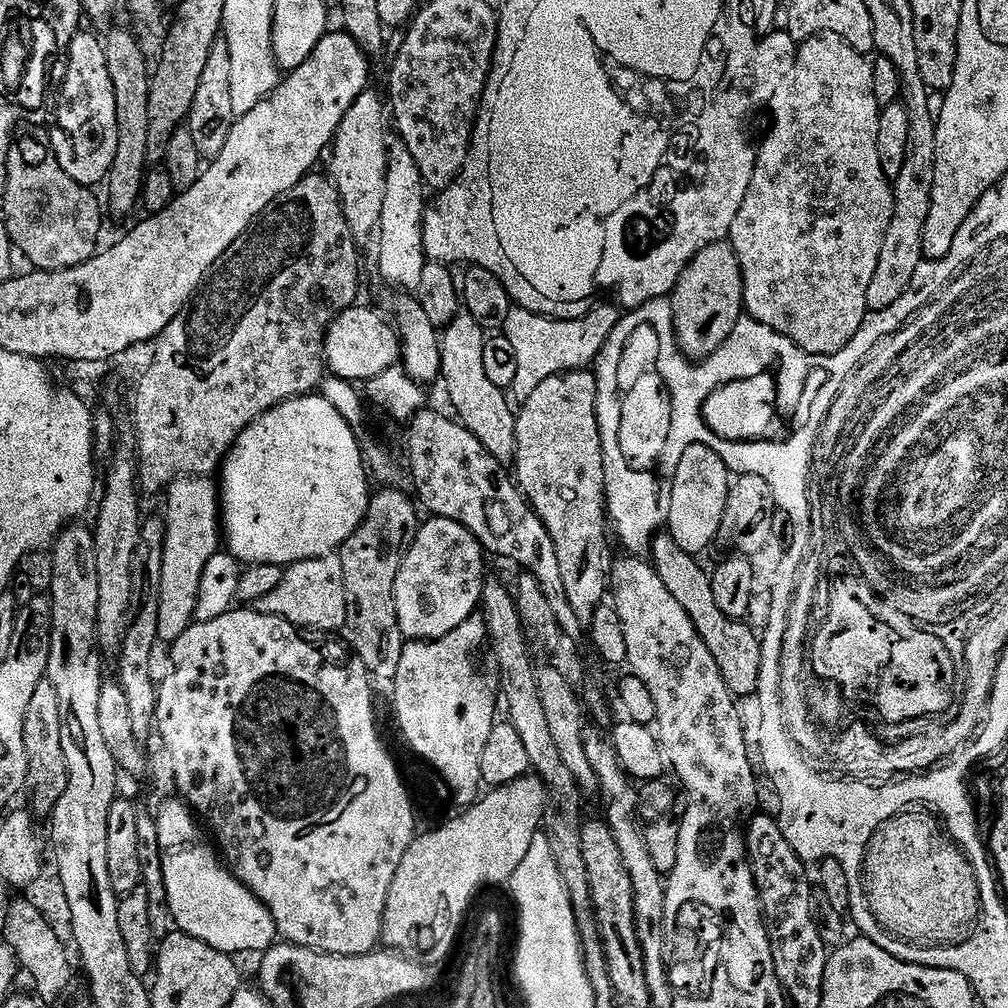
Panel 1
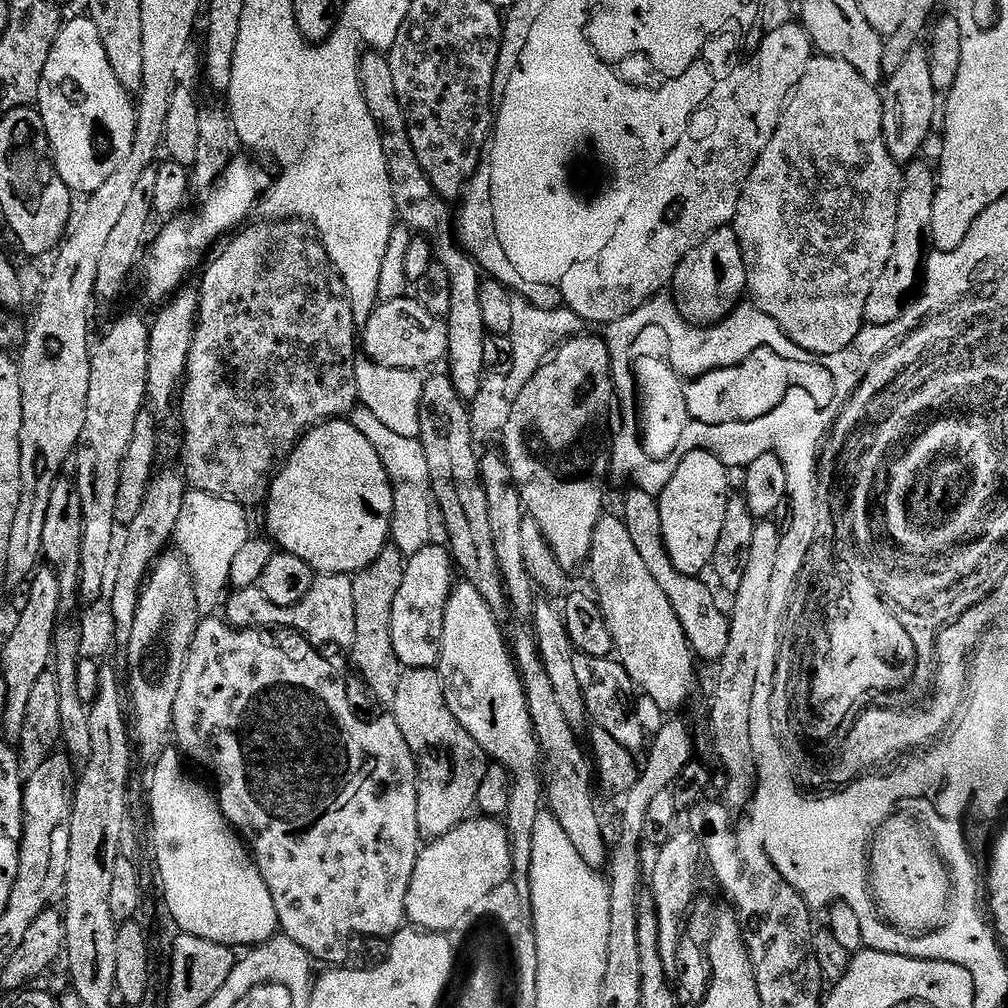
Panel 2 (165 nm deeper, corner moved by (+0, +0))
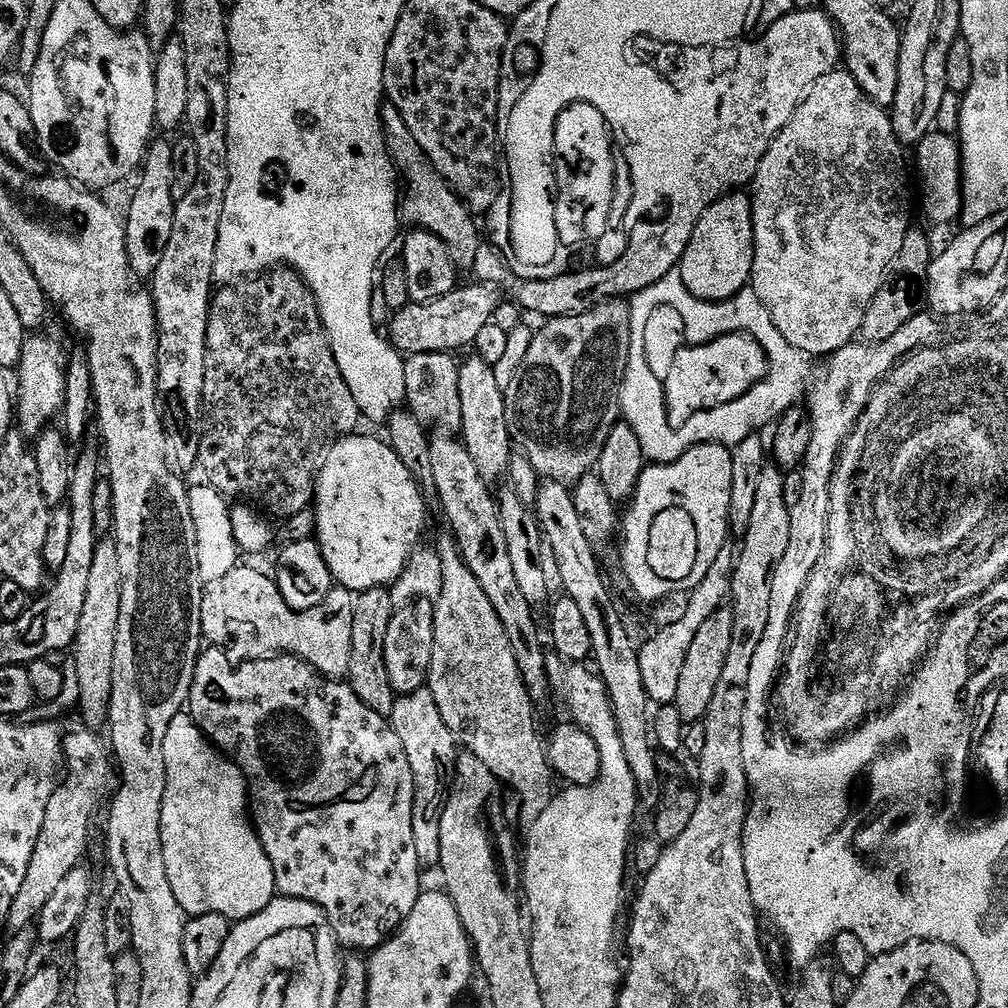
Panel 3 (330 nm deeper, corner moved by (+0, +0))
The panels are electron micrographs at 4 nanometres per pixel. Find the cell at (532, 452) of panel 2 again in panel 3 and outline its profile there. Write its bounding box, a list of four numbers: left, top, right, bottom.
[503,299,632,486]

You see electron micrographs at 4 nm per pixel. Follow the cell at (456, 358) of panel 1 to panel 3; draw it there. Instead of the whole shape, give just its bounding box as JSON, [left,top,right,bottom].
[380,103,482,273]

